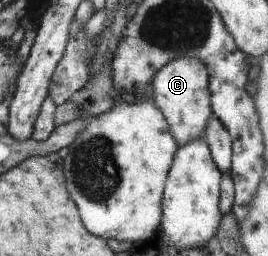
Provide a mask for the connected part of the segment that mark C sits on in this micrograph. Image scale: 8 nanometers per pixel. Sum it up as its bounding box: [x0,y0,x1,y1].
[149,57,214,146]

